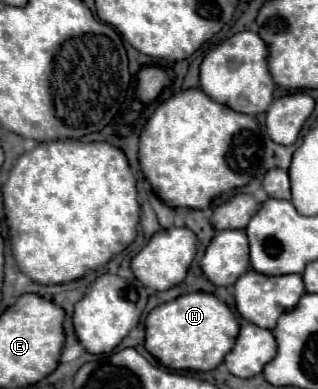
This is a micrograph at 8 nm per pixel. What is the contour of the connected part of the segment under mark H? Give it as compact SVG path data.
M192 292L156 306L146 316L146 350L170 370L206 372L222 364L234 346L238 328L238 320L220 298L206 292Z

